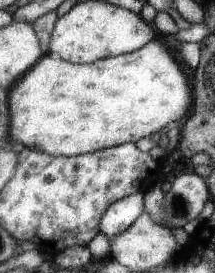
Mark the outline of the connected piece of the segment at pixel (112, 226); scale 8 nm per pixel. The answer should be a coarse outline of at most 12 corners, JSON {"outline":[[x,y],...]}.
{"outline":[[145,193],[112,204],[100,220],[109,238],[124,233],[144,210]]}

